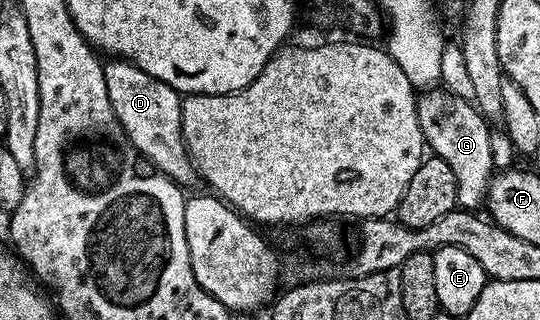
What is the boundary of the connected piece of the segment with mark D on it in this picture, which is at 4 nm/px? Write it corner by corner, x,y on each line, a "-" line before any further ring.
112,59
109,62
104,65
106,95
110,95
110,107
114,107
114,115
118,115
128,142
159,172
177,185
188,187
192,180
197,180
198,174
184,142
181,94
162,83
162,79
154,79
154,75
142,71
133,61

